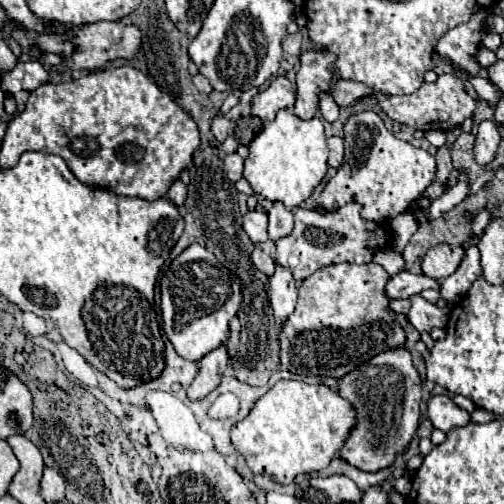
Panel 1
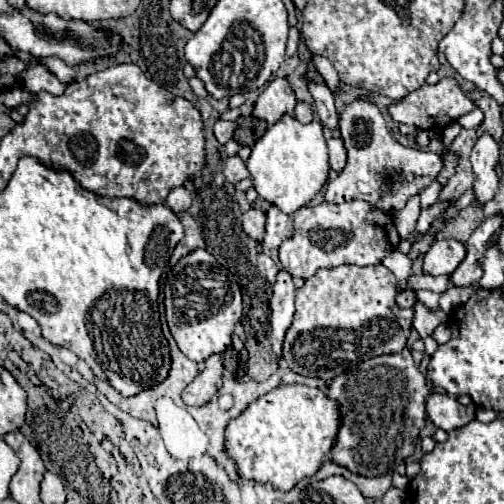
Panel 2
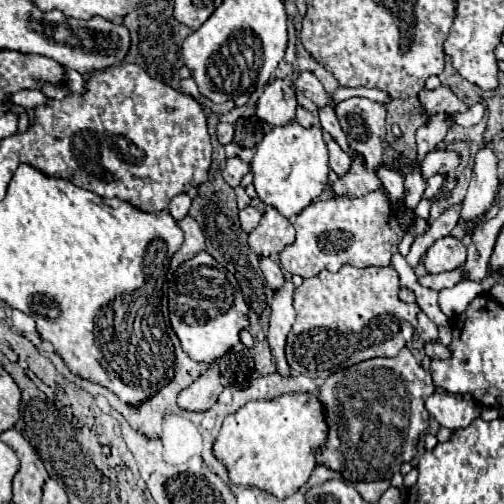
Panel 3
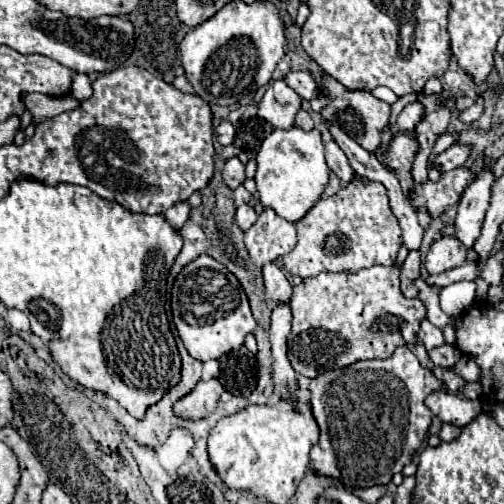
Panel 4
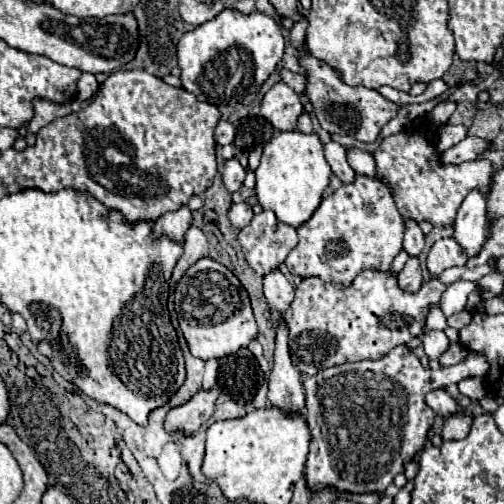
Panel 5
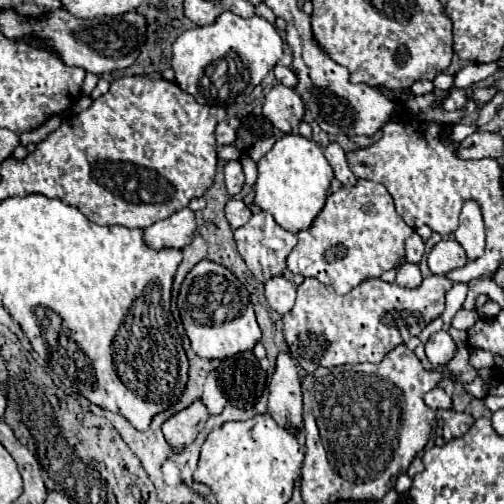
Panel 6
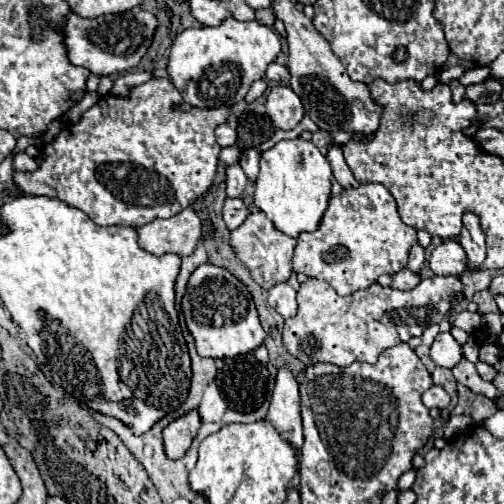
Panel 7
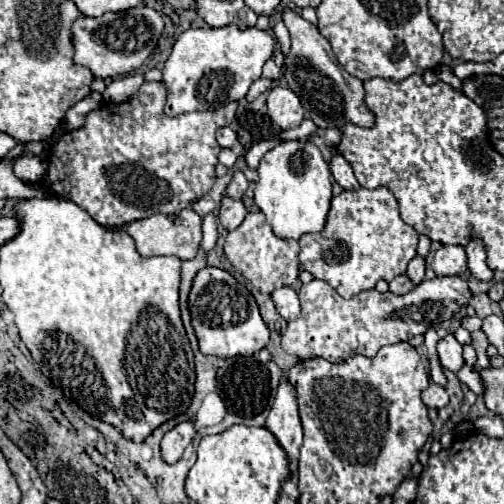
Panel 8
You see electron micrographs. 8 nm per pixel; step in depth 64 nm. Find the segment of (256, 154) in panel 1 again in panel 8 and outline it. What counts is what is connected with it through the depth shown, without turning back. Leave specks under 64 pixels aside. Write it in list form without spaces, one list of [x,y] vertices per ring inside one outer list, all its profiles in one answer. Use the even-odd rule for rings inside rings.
[[[284,142],[266,152],[260,160],[258,176],[254,202],[278,238],[298,240],[306,232],[320,232],[324,228],[332,200],[332,182],[330,168],[312,142]]]

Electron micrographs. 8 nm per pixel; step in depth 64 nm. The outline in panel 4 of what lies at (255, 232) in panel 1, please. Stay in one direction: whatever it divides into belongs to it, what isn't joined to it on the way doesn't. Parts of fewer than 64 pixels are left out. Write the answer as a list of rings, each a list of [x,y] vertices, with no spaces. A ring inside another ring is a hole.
[[[242,204],[242,206],[238,206],[236,208],[236,214],[234,214],[234,218],[236,218],[236,224],[238,224],[238,228],[240,230],[248,230],[254,222],[256,222],[256,212],[254,212],[254,208],[252,206],[248,206],[248,204]]]

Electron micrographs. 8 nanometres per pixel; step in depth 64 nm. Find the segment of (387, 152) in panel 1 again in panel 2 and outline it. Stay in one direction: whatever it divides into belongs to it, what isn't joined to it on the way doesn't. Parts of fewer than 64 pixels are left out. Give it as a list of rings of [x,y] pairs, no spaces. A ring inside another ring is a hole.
[[[356,100],[356,102],[342,108],[342,112],[340,112],[340,132],[342,132],[344,146],[348,150],[348,164],[338,174],[338,178],[330,180],[328,186],[326,186],[326,200],[334,202],[334,204],[342,204],[344,200],[360,198],[360,200],[368,200],[368,202],[376,204],[378,208],[384,208],[388,214],[396,214],[398,210],[404,208],[406,200],[410,196],[414,196],[414,194],[420,194],[440,174],[440,170],[444,166],[444,160],[442,160],[440,154],[424,152],[424,150],[416,150],[416,148],[406,148],[406,146],[398,144],[390,136],[390,130],[384,124],[380,108],[376,104],[372,104],[372,102],[366,102],[366,100]],[[390,174],[394,178],[392,186],[388,184]]]

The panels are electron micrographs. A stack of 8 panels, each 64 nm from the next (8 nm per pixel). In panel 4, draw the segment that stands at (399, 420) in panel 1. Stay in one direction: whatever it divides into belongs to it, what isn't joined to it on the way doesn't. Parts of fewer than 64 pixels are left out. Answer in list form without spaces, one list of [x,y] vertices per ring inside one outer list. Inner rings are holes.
[[[398,346],[390,358],[384,360],[360,360],[346,368],[328,370],[314,380],[310,380],[310,406],[312,416],[320,428],[320,440],[310,450],[310,466],[320,476],[330,476],[340,480],[348,488],[368,488],[378,484],[388,484],[392,474],[402,472],[402,468],[412,460],[412,456],[422,446],[432,412],[424,404],[424,398],[440,390],[444,382],[434,376],[432,370],[422,368],[418,358],[408,350],[408,346]]]

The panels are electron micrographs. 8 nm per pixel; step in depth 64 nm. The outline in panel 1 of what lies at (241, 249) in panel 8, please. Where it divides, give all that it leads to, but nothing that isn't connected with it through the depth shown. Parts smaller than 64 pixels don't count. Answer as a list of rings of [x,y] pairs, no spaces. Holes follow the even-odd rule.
[[[280,202],[272,204],[272,208],[268,210],[268,218],[270,218],[268,238],[272,242],[276,242],[276,240],[280,240],[280,238],[284,238],[284,236],[288,236],[292,232],[292,228],[294,228],[294,218],[292,216],[294,214],[290,210],[286,210]]]

